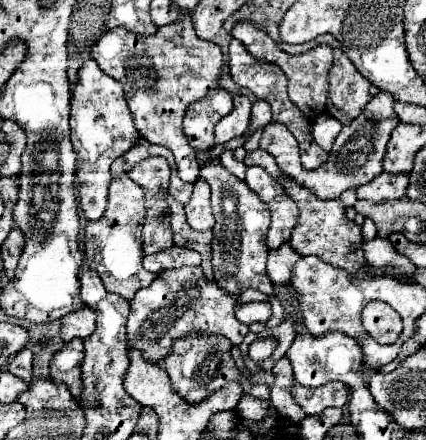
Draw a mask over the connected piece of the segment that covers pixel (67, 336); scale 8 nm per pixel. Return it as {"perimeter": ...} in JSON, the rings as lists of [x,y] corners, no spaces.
{"perimeter":[[[84,306],[82,310],[66,314],[60,322],[62,322],[60,336],[64,342],[70,342],[72,338],[84,340],[86,336],[90,336],[96,330],[96,312],[88,306]]]}

